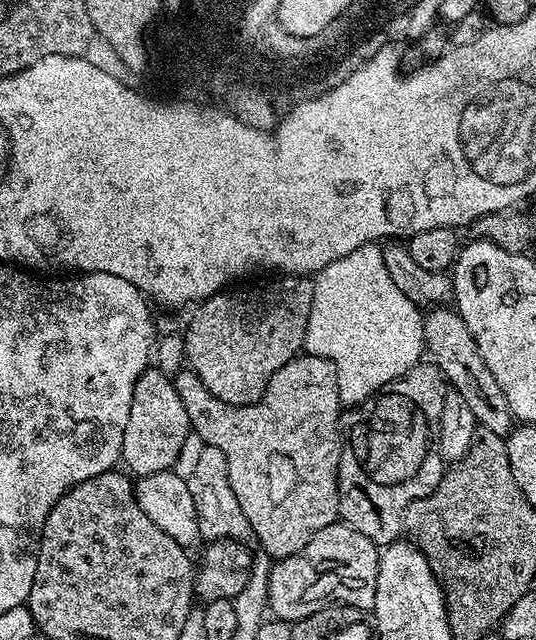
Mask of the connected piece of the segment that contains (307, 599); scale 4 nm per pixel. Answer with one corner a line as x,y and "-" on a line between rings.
338,522
319,530
303,550
276,561
269,570
268,611
278,620
296,622
329,604
372,609
379,574
379,548
350,524

